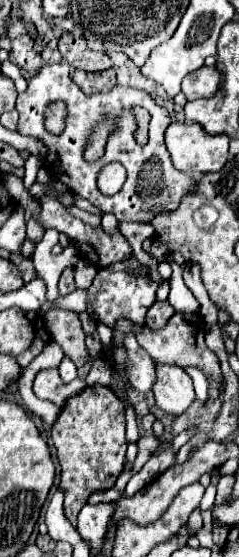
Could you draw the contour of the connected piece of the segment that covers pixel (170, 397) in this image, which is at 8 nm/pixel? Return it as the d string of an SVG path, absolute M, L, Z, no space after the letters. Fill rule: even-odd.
M163 363L155 365L155 375L157 379L151 391L155 395L157 407L173 417L181 415L195 399L191 377L181 367Z

